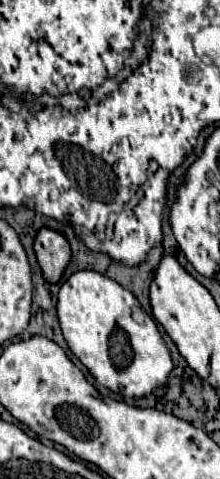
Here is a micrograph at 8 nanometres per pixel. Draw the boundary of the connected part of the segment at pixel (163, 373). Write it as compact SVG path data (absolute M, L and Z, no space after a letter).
M77 270L61 284L57 294L57 318L69 350L95 376L95 380L123 396L145 396L155 386L167 384L173 362L157 324L143 312L143 322L131 316L137 298L119 282L95 272Z

